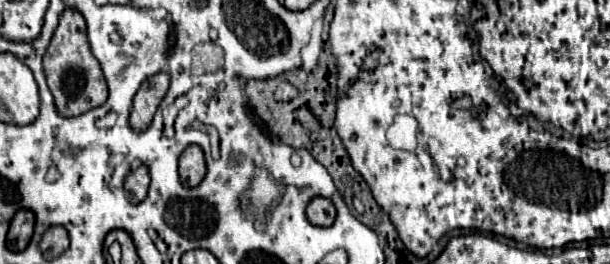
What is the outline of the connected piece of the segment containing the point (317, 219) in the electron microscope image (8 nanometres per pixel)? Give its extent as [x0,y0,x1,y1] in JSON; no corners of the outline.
[307,197,335,227]

